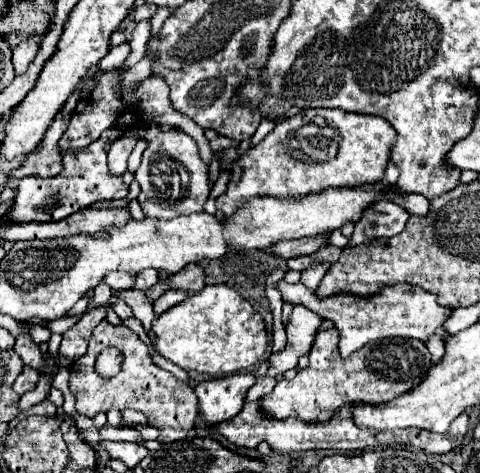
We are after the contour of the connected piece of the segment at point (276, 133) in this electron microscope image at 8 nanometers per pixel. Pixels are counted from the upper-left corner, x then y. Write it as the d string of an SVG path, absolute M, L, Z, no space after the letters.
M300 110L296 116L280 120L276 128L254 148L242 154L230 172L230 186L216 200L216 208L226 216L232 216L240 204L246 204L254 196L272 196L278 200L300 200L308 194L324 192L328 188L358 188L364 184L376 184L384 178L386 164L390 160L392 144L396 142L396 130L378 116L354 114L344 110Z

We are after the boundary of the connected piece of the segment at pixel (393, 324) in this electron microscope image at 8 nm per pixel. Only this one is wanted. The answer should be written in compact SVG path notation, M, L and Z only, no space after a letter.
M282 280L278 284L278 288L282 292L282 300L286 300L294 306L302 304L302 306L310 308L312 312L316 312L318 316L322 316L324 320L332 320L336 324L336 328L340 332L340 356L342 358L350 358L364 344L382 340L382 338L398 336L398 338L416 338L416 340L426 342L426 340L430 340L430 336L440 336L446 342L446 338L450 336L444 328L444 322L448 320L452 310L440 306L436 302L436 296L420 290L418 286L396 284L396 286L384 288L380 294L366 298L366 300L362 300L362 298L358 300L356 296L348 296L348 294L338 294L338 296L320 300L302 282L288 284Z

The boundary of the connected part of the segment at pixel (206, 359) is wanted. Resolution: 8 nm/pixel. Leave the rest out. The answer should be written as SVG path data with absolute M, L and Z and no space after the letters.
M226 284L206 286L184 302L156 316L152 330L158 336L158 352L184 370L196 370L212 376L246 370L260 362L268 334L262 316L234 288Z

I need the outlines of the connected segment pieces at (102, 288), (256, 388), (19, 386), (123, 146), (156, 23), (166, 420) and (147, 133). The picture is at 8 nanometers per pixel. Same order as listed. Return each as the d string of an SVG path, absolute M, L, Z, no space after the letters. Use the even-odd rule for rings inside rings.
M100 284L94 288L94 294L92 294L92 300L94 300L94 306L100 306L100 304L108 304L110 298L114 296L114 290L108 286L108 284Z
M262 376L256 380L256 384L248 390L246 394L246 402L252 402L252 400L260 400L264 398L266 394L270 394L276 386L276 378L268 378L268 376Z
M24 366L24 370L20 372L20 376L14 380L14 390L22 396L24 392L28 392L28 390L32 390L34 386L36 386L36 382L38 382L38 370L34 370L34 368L30 368L30 366Z
M126 130L108 150L108 170L112 176L122 176L127 170L128 156L138 142L136 130Z
M160 8L152 18L150 18L150 24L152 24L152 38L156 38L158 34L160 34L160 30L162 30L162 24L164 24L164 20L170 16L170 12L166 10L166 8Z
M106 318L94 328L88 352L72 362L70 366L70 390L76 398L76 410L78 414L84 414L88 418L96 416L98 412L108 412L108 410L140 410L146 414L148 424L160 430L160 442L176 442L185 440L192 436L196 418L198 418L198 398L194 390L174 378L170 372L158 368L152 362L148 346L140 340L136 332L132 332L128 326L120 324L114 326ZM104 348L116 348L122 354L122 368L118 376L112 378L102 378L96 372L96 358Z
M148 122L138 126L140 138L148 144L138 170L134 172L142 192L138 202L146 216L152 218L174 218L178 214L192 214L202 212L202 206L210 194L210 180L208 180L208 166L202 162L196 142L182 130L160 130L156 122ZM164 202L176 202L176 208L164 208Z

